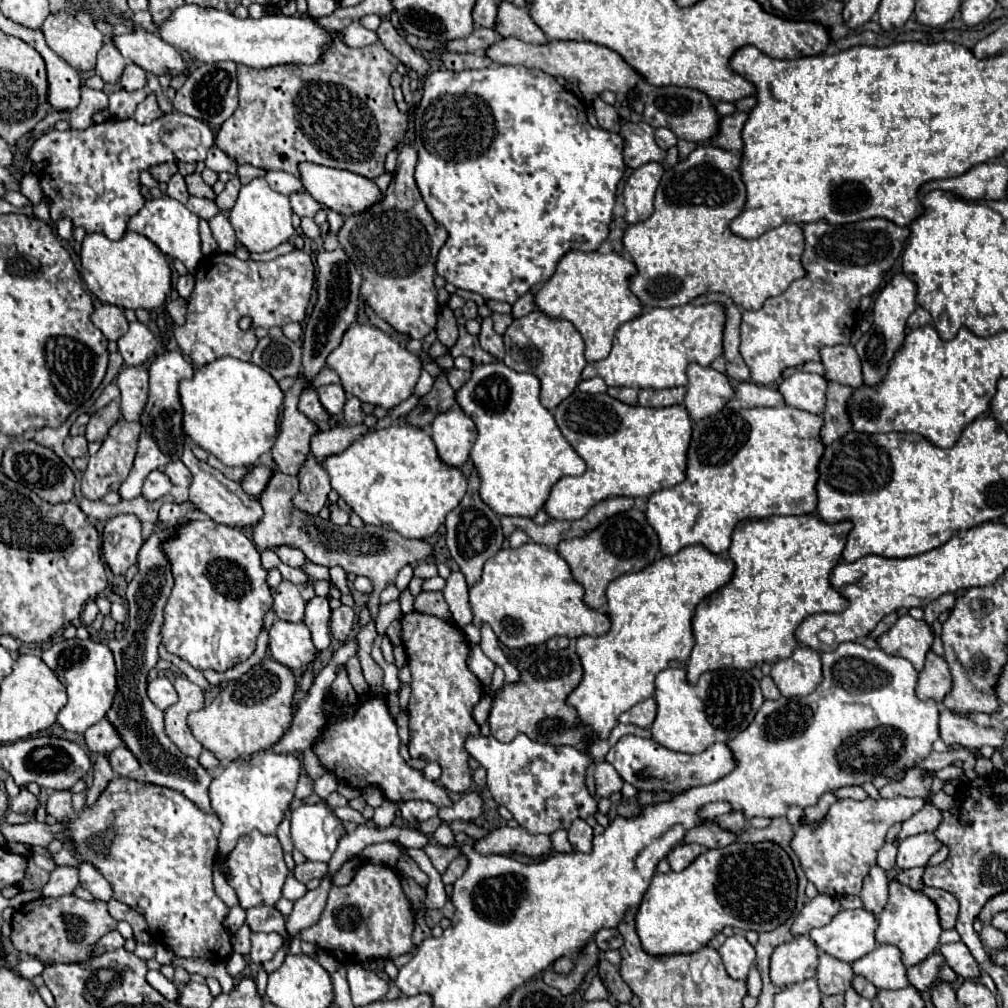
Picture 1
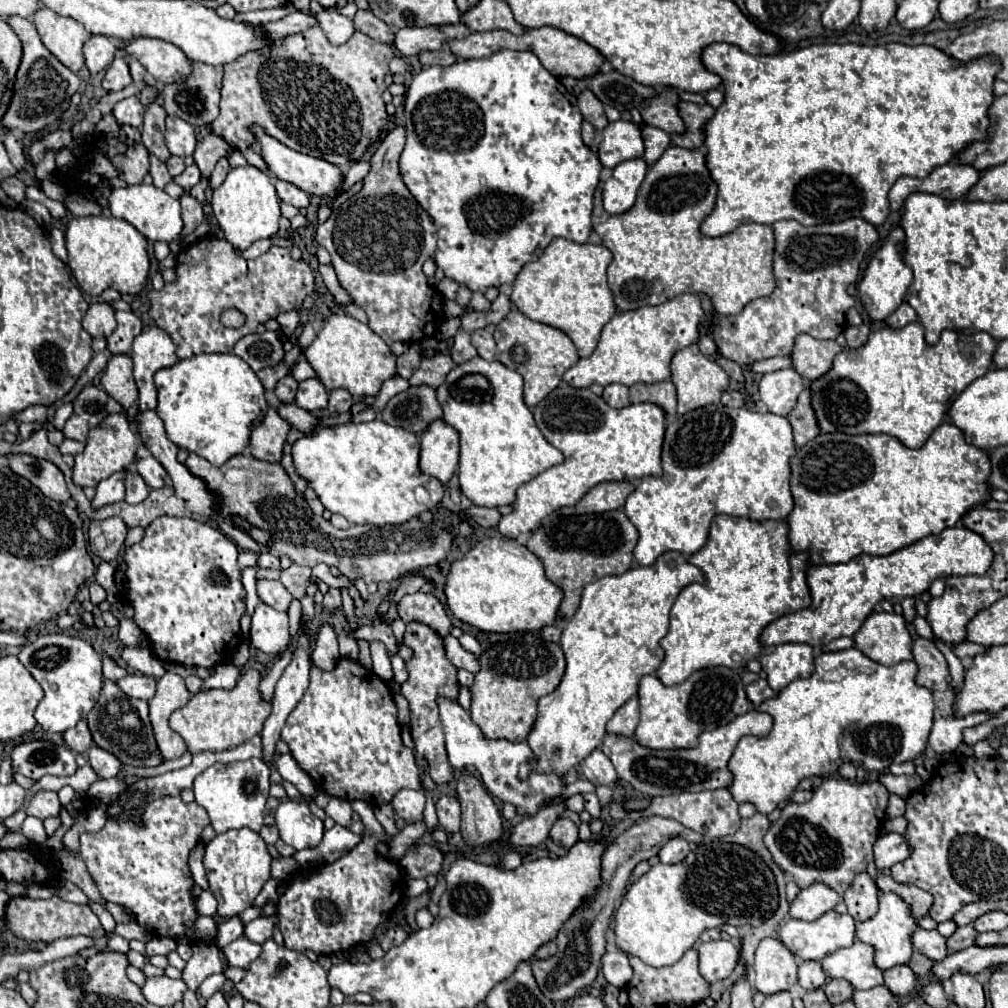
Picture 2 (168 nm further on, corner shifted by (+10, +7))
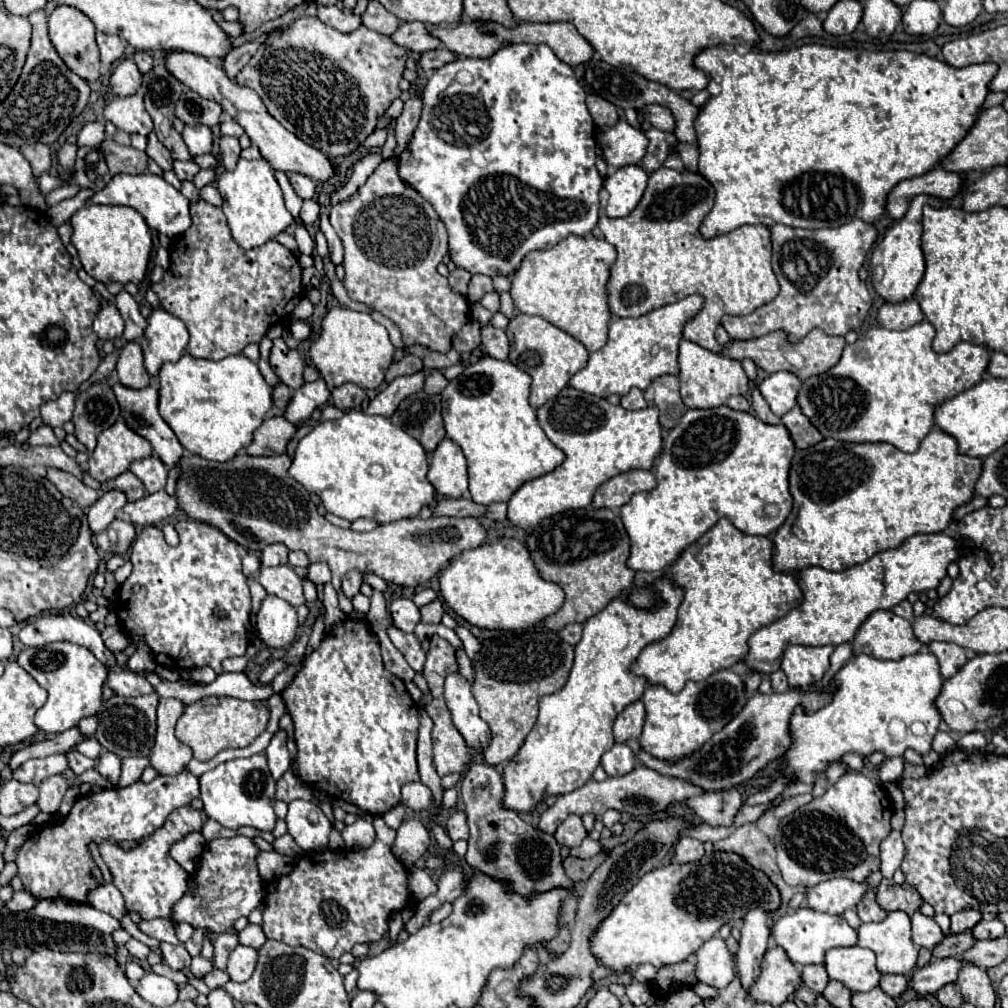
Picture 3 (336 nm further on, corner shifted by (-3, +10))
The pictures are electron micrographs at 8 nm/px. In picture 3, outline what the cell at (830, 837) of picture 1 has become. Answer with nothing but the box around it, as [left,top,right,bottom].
[776,770,892,888]

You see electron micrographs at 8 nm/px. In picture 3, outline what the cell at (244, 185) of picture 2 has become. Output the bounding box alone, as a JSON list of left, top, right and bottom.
[218,158,294,248]

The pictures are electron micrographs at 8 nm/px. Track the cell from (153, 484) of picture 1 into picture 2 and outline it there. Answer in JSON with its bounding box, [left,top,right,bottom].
[125,465,149,503]

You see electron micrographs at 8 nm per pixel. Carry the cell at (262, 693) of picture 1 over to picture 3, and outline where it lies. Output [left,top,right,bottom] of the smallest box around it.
[176,698,270,760]

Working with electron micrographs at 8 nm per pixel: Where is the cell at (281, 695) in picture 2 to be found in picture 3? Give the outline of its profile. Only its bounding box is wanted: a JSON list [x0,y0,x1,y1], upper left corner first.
[266,730,290,780]

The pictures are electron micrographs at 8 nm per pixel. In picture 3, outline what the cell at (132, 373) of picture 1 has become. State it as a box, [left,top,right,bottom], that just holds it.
[116,342,150,390]

